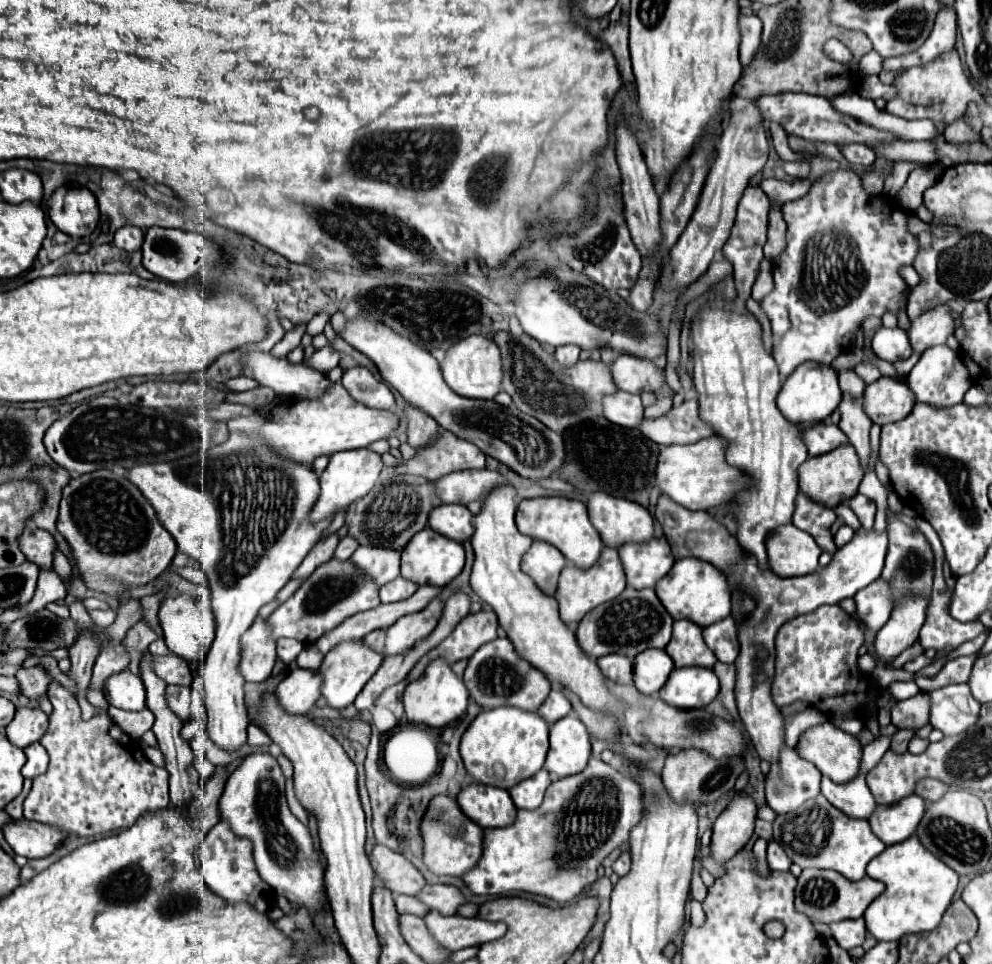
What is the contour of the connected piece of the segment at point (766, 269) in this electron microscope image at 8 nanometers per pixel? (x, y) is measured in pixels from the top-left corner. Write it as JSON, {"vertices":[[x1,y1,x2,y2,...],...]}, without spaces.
{"vertices":[[764,259,760,263,760,271,758,271,758,277,756,277,756,283,752,287,752,299,760,301,764,295,768,295,772,291,774,283,772,283,772,265,768,263,768,259]]}

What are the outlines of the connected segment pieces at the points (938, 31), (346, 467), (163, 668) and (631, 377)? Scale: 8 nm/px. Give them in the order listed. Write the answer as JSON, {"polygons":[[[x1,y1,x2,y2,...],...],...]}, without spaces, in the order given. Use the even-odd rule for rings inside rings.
{"polygons":[[[942,7,926,43,906,57,908,65,926,65,936,57,950,53,954,49,954,43,956,43,956,13,950,7]],[[354,449,354,451,340,451,330,457,326,471,320,475,320,497,310,511,310,523,318,523,324,519,336,517,340,511,348,509,354,501,362,499,378,481,382,471,382,459,378,453,370,449]],[[176,655,154,657,154,671,168,685,190,685,192,683,192,673,190,673,188,663]],[[618,355,610,365,610,373,616,387,628,393,656,391,664,383,664,369,656,369,650,361,632,355]]]}

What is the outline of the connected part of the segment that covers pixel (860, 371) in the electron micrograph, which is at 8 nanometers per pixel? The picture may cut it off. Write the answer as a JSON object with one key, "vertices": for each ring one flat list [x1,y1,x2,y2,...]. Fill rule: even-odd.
{"vertices":[[862,363,862,365,856,365,854,367,854,371,856,371,856,375,866,383,866,385,870,385,870,383,874,383,878,377,880,377,880,371,876,369,876,367,872,367,872,365,868,365,868,363]]}

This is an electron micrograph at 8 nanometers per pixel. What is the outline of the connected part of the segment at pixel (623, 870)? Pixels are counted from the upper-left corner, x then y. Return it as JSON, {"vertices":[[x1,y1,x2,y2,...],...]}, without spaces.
{"vertices":[[622,851,622,855,616,859,616,863,612,865,612,869,614,869,614,873,616,875,626,875,628,871,630,871,630,853,628,851]]}

